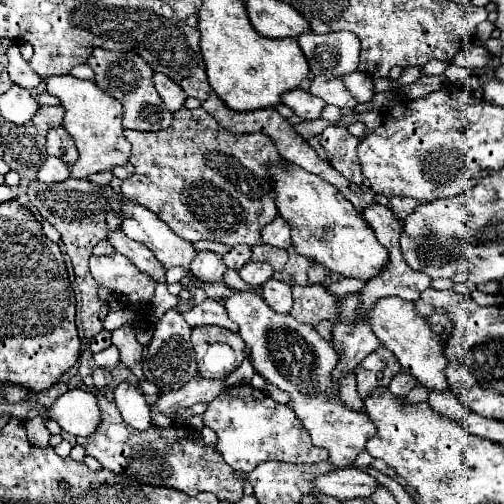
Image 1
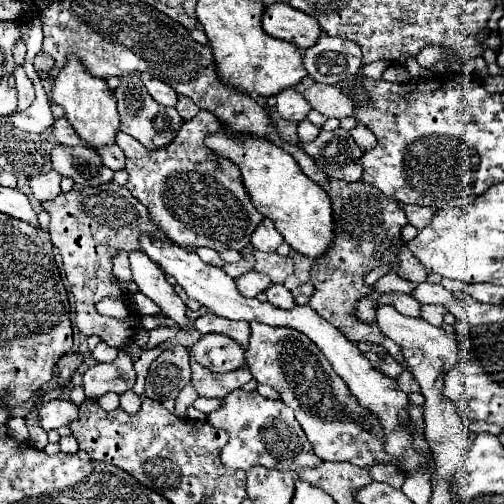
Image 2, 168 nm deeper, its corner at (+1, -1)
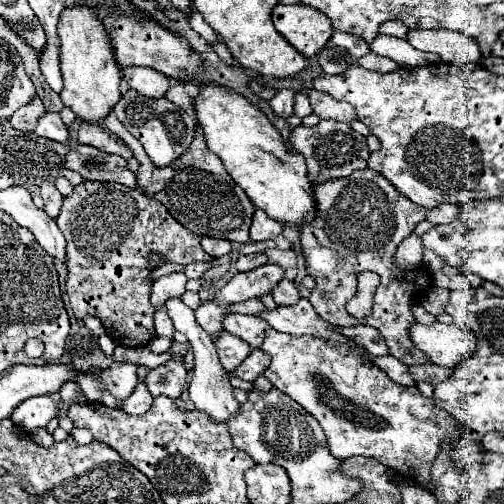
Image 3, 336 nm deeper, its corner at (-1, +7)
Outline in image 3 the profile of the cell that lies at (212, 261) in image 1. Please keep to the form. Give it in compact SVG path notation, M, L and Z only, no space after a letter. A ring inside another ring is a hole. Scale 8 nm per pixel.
M203 236L201 246L203 246L203 250L205 250L209 256L213 256L213 258L219 258L219 256L225 256L225 254L231 252L231 242L227 242L227 240L215 240L215 238Z

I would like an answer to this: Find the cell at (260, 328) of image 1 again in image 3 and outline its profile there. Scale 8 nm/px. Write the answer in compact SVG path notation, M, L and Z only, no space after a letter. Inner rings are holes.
M267 328L259 350L271 358L263 376L267 376L277 390L289 394L319 422L327 436L331 456L339 460L349 456L375 458L429 490L433 490L429 478L431 464L441 440L451 436L457 438L453 460L461 470L479 462L481 444L477 432L461 426L453 416L447 416L433 398L423 396L415 386L405 388L395 384L383 370L363 364L363 360L351 356L347 348L335 348L325 340L291 336Z

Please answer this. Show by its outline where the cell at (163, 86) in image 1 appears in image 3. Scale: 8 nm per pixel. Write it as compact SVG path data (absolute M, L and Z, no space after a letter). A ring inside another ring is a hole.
M147 66L125 68L123 78L127 80L129 88L135 88L137 92L149 98L163 98L165 92L169 90L169 78Z

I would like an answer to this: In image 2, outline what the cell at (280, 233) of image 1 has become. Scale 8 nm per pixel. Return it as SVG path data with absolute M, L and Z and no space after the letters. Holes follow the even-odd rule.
M265 218L251 236L251 244L261 252L275 252L281 242L283 242L283 236L275 230L269 218Z

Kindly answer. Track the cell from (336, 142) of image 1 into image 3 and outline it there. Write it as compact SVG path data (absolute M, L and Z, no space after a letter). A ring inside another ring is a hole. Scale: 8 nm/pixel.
M321 120L317 126L301 124L293 128L289 142L291 142L293 152L305 156L311 182L343 178L343 176L351 176L355 170L367 168L369 148L365 144L365 136L355 132L349 124L341 124L335 120Z

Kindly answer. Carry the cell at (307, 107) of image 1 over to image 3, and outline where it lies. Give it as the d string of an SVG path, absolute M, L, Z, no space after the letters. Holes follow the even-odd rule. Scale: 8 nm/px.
M283 88L275 94L275 98L269 102L273 112L277 116L283 116L283 118L289 118L293 116L293 106L295 106L295 92L289 90L289 88Z

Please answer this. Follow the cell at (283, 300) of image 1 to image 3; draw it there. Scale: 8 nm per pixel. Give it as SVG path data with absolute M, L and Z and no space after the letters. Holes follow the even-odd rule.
M283 278L275 288L273 288L273 298L275 298L275 302L279 304L279 306L293 306L293 304L297 304L297 300L299 300L299 292L297 292L297 286L291 282L291 280L287 280L287 278Z

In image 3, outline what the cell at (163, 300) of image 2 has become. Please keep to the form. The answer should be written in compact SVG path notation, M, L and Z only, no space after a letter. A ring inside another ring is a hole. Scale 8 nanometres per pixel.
M169 298L165 302L165 306L167 306L169 318L173 320L175 330L179 330L187 336L187 340L191 344L191 350L195 354L195 372L193 372L193 378L189 382L191 402L195 404L197 410L209 414L213 420L227 422L227 418L239 410L239 402L233 398L233 386L229 384L229 376L227 376L225 368L219 362L219 356L217 356L217 350L215 350L215 344L213 344L211 336L197 324L195 312L189 306L185 306L181 298Z

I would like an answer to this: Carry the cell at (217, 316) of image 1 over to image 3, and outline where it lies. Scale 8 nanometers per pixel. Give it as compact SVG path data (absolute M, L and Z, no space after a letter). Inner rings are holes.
M225 314L223 316L223 330L239 336L251 348L259 348L259 342L263 342L265 328L267 324L259 320L257 316L247 316L247 314Z

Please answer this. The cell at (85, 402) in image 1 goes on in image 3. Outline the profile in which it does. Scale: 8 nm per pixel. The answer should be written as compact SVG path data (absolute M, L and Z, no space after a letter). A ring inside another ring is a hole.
M35 396L31 400L25 400L19 404L19 408L11 414L11 420L21 426L23 430L33 430L39 426L47 426L51 418L59 414L57 400L53 396Z

